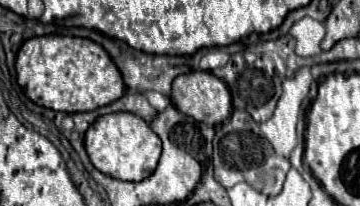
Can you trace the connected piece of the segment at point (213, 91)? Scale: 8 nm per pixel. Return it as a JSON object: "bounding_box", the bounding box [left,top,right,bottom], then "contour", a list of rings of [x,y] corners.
{"bounding_box":[173,70,233,126],"contour":[[[190,70],[173,80],[173,106],[207,126],[223,124],[233,112],[225,82],[210,71]]]}

